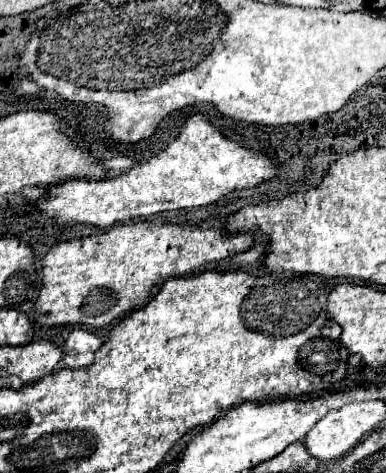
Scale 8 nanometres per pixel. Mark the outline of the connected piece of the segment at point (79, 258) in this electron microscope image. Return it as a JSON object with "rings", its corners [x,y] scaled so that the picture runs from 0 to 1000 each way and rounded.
{"rings":[[[350,469],[350,474],[313,474],[288,478],[262,495],[241,495],[210,507],[158,512],[127,529],[111,550],[111,609],[101,634],[91,643],[96,655],[96,685],[106,689],[277,689],[293,677],[313,677],[350,655],[376,651],[396,630],[407,605],[417,609],[438,588],[464,588],[505,567],[583,550],[604,537],[640,533],[666,512],[661,495],[588,495],[567,482],[510,482],[510,478],[459,478],[443,469]]]}

